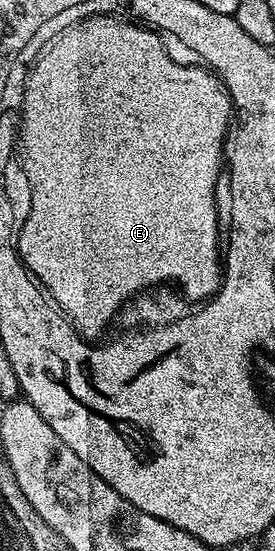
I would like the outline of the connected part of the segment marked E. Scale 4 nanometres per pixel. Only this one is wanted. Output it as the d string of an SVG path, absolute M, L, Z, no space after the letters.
M88 16L85 20L80 20L77 24L68 24L57 36L49 38L48 42L41 46L40 53L36 56L36 61L32 64L32 69L28 72L28 81L24 84L24 112L18 129L18 148L22 153L22 172L28 176L28 188L32 191L32 205L28 208L28 217L23 217L18 231L18 247L20 258L24 261L24 267L32 273L33 277L42 285L43 291L50 297L51 303L62 313L65 320L89 342L96 342L101 339L104 327L115 318L120 312L120 307L127 302L131 296L136 296L139 292L144 292L147 288L152 288L155 284L164 284L167 280L176 280L176 284L195 302L207 302L220 291L222 283L222 254L218 250L218 220L216 218L216 183L222 180L222 165L226 160L226 137L230 132L230 121L234 116L234 105L228 91L224 89L223 83L215 72L203 67L190 64L179 64L166 54L164 43L157 38L154 32L143 24L137 24L131 19L123 18L119 20L116 16Z

